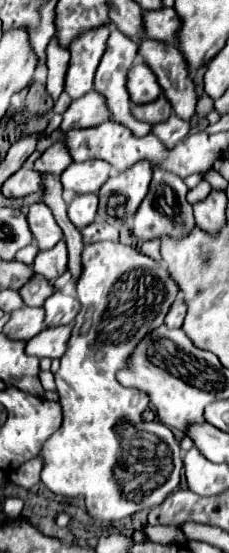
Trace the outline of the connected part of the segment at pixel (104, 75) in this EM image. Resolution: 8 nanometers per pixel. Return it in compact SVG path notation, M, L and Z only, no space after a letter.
M113 29L111 35L109 35L109 41L107 41L105 55L101 57L101 63L99 63L97 73L95 73L95 91L105 97L105 103L107 103L107 109L111 113L111 121L113 123L119 123L119 125L127 127L135 137L145 137L145 135L151 133L151 125L141 123L141 121L133 121L133 117L131 117L131 101L129 101L127 89L125 89L127 69L131 67L135 55L137 55L137 43L127 39L121 31Z

